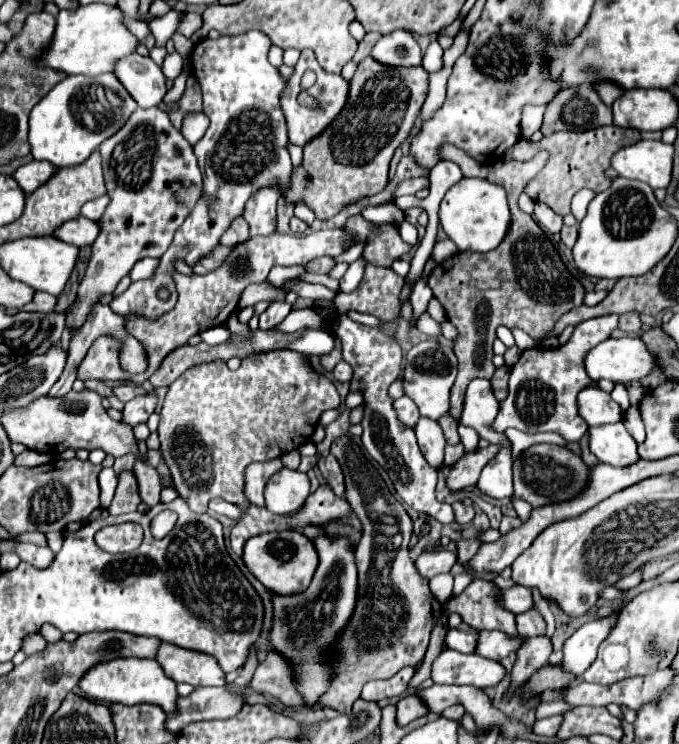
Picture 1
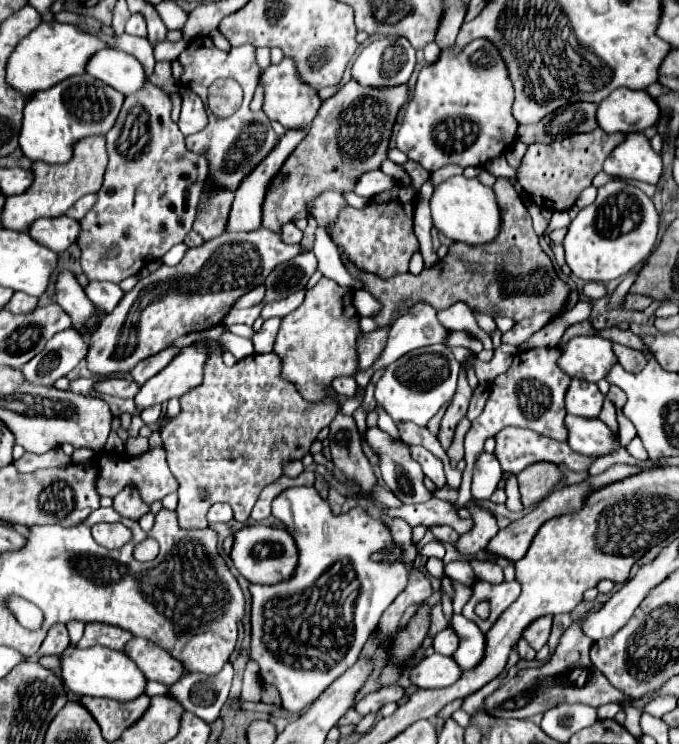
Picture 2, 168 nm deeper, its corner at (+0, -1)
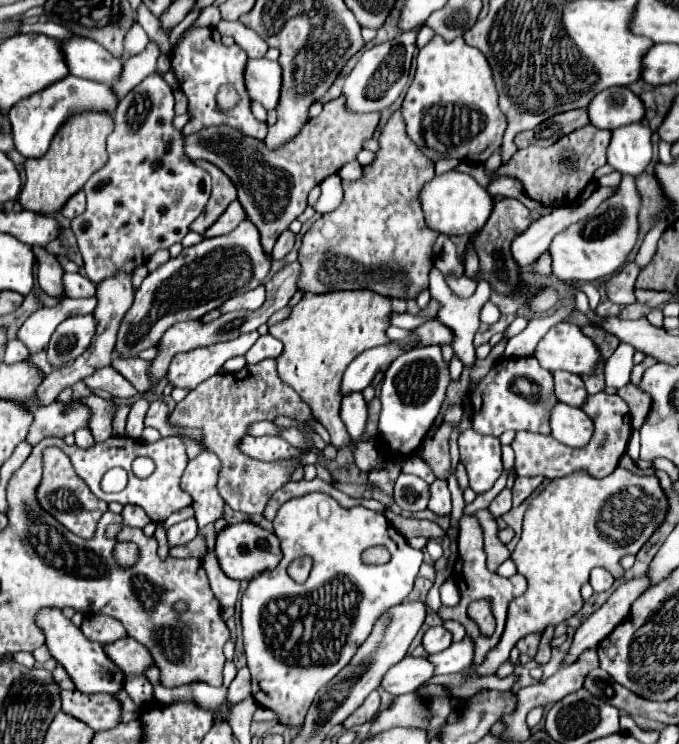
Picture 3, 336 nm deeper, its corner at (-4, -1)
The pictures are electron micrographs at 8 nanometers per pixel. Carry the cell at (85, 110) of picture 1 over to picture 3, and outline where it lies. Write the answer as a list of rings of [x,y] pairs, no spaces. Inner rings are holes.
[[[67,75],[59,79],[59,83],[51,83],[47,89],[33,93],[31,97],[21,99],[15,107],[11,107],[8,118],[11,123],[11,133],[15,139],[15,149],[23,157],[43,157],[49,149],[49,143],[55,135],[55,131],[75,113],[83,113],[89,109],[103,109],[107,113],[115,111],[117,99],[109,85],[95,83],[89,79],[81,79],[75,75]]]

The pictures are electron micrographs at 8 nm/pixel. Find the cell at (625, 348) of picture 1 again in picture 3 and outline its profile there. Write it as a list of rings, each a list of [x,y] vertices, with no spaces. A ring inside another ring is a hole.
[[[569,321],[557,323],[537,343],[533,353],[539,365],[547,371],[569,371],[575,375],[591,373],[601,359],[595,343],[581,333],[581,329]]]

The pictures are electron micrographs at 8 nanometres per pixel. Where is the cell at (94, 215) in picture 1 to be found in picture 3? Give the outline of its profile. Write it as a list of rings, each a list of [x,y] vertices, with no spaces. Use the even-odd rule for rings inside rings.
[[[79,191],[73,197],[69,197],[69,201],[61,209],[61,215],[67,217],[67,219],[73,219],[73,217],[77,217],[77,215],[83,213],[83,205],[85,205],[85,193]]]

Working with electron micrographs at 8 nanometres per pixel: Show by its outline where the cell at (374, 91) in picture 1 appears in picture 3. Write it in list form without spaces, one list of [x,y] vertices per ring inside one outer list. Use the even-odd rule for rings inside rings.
[[[343,97],[325,103],[319,117],[307,121],[295,139],[279,145],[277,149],[267,149],[265,141],[243,137],[239,129],[231,129],[227,125],[213,125],[201,129],[199,133],[191,133],[191,137],[183,137],[183,149],[189,159],[207,159],[233,181],[239,203],[243,205],[243,211],[253,221],[253,225],[259,229],[261,245],[267,255],[271,253],[279,233],[283,233],[289,223],[305,211],[307,193],[323,179],[337,173],[341,165],[355,159],[363,141],[373,137],[379,113],[353,115],[345,111],[343,103]]]

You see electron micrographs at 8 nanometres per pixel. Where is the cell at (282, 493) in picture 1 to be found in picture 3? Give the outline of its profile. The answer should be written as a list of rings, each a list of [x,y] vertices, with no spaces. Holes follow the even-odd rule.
[[[309,493],[309,495],[303,495],[303,497],[297,497],[297,499],[291,499],[287,501],[285,505],[281,505],[275,521],[273,521],[273,533],[279,537],[279,545],[281,545],[281,553],[283,553],[283,559],[279,561],[279,565],[271,571],[263,571],[259,577],[251,579],[243,597],[241,597],[241,627],[243,627],[243,645],[245,645],[245,657],[247,657],[247,667],[251,671],[251,693],[255,697],[255,701],[265,707],[265,709],[271,709],[277,713],[277,721],[285,727],[301,727],[303,725],[303,719],[307,715],[307,709],[311,707],[317,691],[327,685],[349,661],[351,657],[355,655],[355,649],[369,637],[375,621],[385,613],[385,609],[393,607],[393,605],[399,605],[405,601],[405,597],[411,593],[413,589],[413,581],[417,577],[417,571],[423,563],[423,551],[417,551],[417,549],[411,549],[405,541],[405,537],[401,533],[397,533],[393,529],[393,525],[377,511],[369,511],[365,507],[351,507],[351,509],[345,509],[341,507],[331,495],[325,495],[325,493]],[[373,545],[385,545],[391,553],[391,561],[387,565],[365,565],[361,561],[361,553]],[[301,555],[309,555],[313,559],[313,569],[311,569],[311,575],[305,583],[295,583],[289,575],[287,575],[287,565],[301,557]]]

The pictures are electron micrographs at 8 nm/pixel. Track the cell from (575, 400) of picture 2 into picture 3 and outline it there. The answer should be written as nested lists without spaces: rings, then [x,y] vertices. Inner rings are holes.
[[[559,371],[559,373],[553,373],[553,381],[555,381],[555,397],[559,401],[573,407],[581,407],[585,403],[587,391],[579,375]]]

